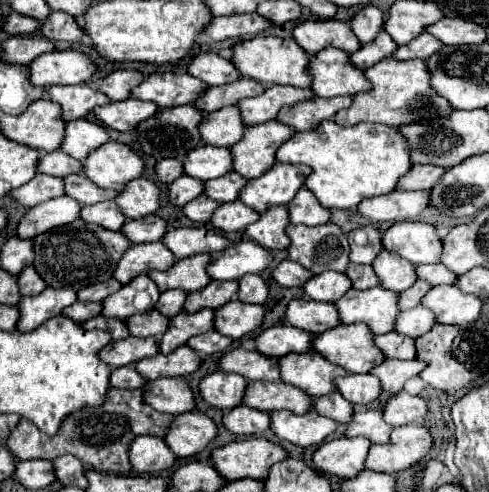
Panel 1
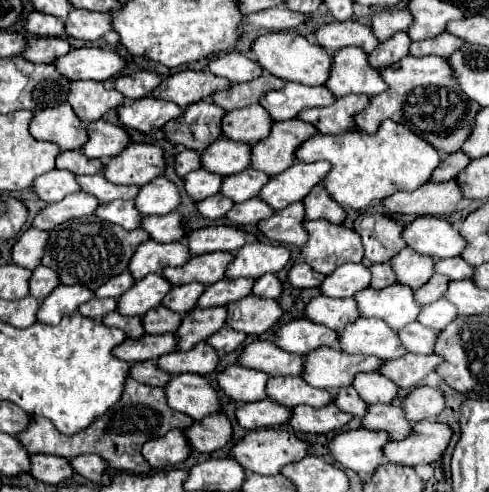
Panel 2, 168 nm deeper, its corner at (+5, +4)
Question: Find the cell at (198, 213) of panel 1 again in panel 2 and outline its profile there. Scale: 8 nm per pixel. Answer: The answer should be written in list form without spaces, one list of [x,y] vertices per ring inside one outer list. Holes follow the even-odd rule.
[[[220,193],[198,203],[198,211],[208,219],[222,219],[232,207],[234,207],[234,201]]]

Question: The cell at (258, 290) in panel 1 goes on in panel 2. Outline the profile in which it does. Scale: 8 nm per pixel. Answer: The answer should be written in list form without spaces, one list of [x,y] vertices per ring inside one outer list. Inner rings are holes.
[[[268,273],[268,275],[260,277],[260,279],[256,279],[252,293],[256,297],[264,297],[264,299],[278,299],[282,295],[282,283],[280,283],[280,279],[276,275]]]

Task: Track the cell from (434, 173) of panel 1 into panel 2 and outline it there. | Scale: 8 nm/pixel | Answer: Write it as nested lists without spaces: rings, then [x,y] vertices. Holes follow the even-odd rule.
[[[458,151],[458,153],[454,153],[454,155],[446,155],[444,157],[444,161],[442,161],[442,165],[434,171],[434,175],[432,175],[432,181],[450,181],[450,179],[456,179],[458,177],[458,173],[470,163],[472,159],[468,157],[468,155],[464,155],[462,151]]]

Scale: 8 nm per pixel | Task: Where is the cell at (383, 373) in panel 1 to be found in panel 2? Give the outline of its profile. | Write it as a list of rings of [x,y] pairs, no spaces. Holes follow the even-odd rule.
[[[408,353],[400,359],[386,361],[380,369],[382,375],[390,377],[400,389],[416,387],[428,373],[432,373],[444,359],[440,355],[416,355]]]

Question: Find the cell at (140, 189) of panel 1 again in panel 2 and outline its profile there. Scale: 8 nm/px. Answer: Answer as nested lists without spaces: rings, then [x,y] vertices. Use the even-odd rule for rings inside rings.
[[[158,177],[140,189],[136,207],[142,215],[168,215],[182,203],[178,187],[166,177]]]

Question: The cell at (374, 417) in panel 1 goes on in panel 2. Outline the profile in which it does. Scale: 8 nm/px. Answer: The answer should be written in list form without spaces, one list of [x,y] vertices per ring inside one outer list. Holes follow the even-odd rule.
[[[370,405],[362,423],[364,427],[374,429],[374,431],[390,431],[392,439],[406,439],[412,433],[412,423],[406,421],[404,409],[400,405]]]

